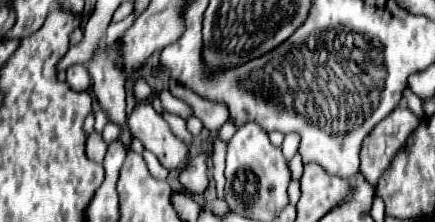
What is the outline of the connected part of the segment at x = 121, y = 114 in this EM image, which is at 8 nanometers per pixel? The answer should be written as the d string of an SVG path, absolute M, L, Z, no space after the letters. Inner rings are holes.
M119 42L115 46L105 48L101 46L99 52L93 56L89 64L89 74L93 78L93 94L105 114L109 116L111 124L117 124L121 128L119 140L129 150L133 134L127 126L127 114L125 114L125 72L121 70L121 64L117 60L109 60L109 52L115 52Z

